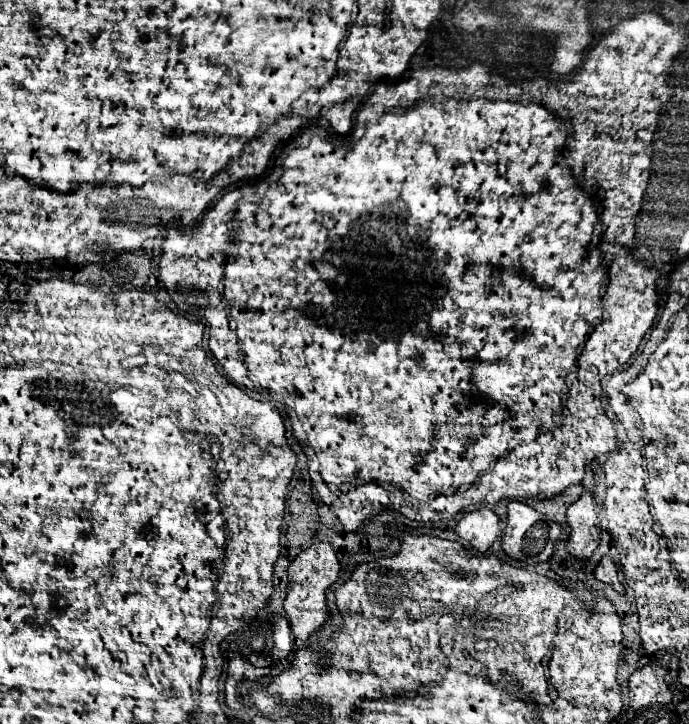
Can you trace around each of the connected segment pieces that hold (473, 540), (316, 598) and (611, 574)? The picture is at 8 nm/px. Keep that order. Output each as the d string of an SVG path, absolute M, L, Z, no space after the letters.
M479 508L475 512L465 514L455 530L465 542L469 542L469 546L479 552L487 552L489 546L501 534L499 516L489 508Z
M315 542L311 548L307 548L305 552L301 552L289 566L289 580L293 582L291 584L291 592L287 594L285 598L285 612L287 612L287 618L291 622L291 630L295 634L295 638L301 638L301 640L307 640L325 620L327 620L327 604L325 604L325 590L337 580L339 576L339 562L335 558L335 552L333 552L333 546L329 542Z
M603 556L601 562L599 562L599 566L595 568L595 578L599 578L599 580L611 584L619 594L625 594L625 588L623 588L623 584L619 582L617 576L619 576L619 574L617 574L617 566L615 566L613 558L611 558L611 556Z

